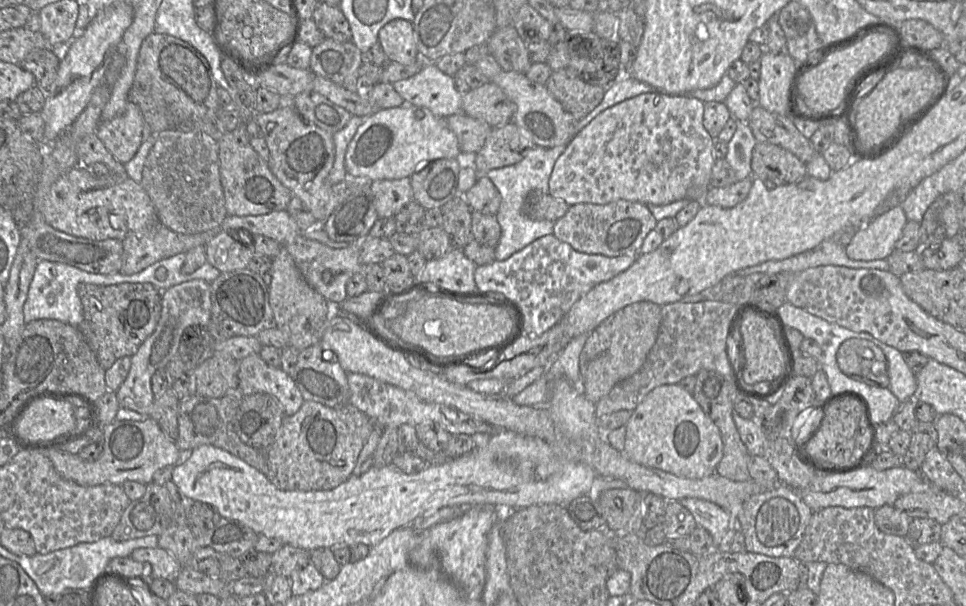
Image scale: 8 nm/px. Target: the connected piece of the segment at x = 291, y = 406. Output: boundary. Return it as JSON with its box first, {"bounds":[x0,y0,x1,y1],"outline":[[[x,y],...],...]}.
{"bounds":[239,355,304,415],"outline":[[[249,355],[239,362],[239,388],[246,393],[263,392],[281,403],[285,415],[294,415],[304,398],[293,379],[280,367],[269,366],[262,358]]]}

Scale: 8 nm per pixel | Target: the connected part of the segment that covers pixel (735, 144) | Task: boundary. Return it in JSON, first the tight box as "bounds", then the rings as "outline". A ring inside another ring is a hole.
{"bounds":[724,120,757,181],"outline":[[[736,120],[736,131],[727,143],[724,159],[732,167],[737,181],[752,176],[751,158],[757,140],[747,122]]]}

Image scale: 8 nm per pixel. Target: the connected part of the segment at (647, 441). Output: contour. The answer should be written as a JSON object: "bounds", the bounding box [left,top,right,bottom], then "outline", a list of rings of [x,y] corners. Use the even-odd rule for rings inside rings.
{"bounds":[624,384,723,479],"outline":[[[678,384],[661,385],[650,391],[626,424],[624,454],[638,464],[678,477],[701,479],[715,473],[723,456],[721,434],[692,394]]]}

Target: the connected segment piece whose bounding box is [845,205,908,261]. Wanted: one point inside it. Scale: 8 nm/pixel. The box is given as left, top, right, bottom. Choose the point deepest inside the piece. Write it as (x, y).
(876, 240)

